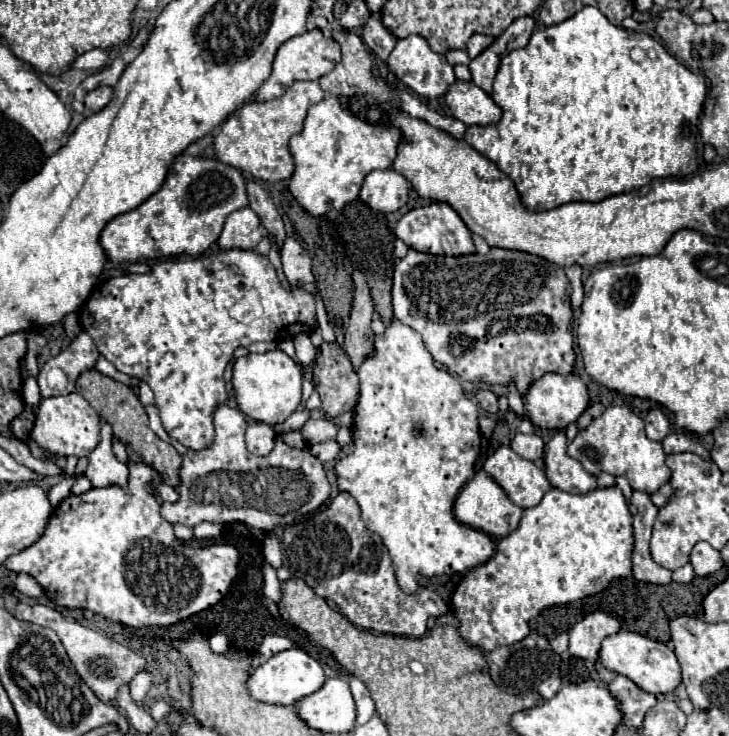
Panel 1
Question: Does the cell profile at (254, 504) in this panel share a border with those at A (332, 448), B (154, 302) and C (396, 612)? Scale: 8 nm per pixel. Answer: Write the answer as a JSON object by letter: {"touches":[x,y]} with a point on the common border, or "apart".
{"A":{"touches":[316,456]},"B":{"touches":[178,440]},"C":{"touches":[306,516]}}

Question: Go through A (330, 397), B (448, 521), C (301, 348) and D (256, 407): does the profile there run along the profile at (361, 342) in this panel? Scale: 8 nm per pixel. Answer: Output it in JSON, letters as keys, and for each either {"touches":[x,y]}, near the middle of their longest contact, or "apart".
{"A":{"touches":[350,361]},"B":{"touches":[367,354]},"C":"apart","D":"apart"}

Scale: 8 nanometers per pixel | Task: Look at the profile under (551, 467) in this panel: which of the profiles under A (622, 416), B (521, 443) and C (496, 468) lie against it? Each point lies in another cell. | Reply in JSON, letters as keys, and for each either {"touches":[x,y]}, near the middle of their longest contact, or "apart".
{"A":{"touches":[578,461]},"B":{"touches":[543,450]},"C":{"touches":[546,476]}}

